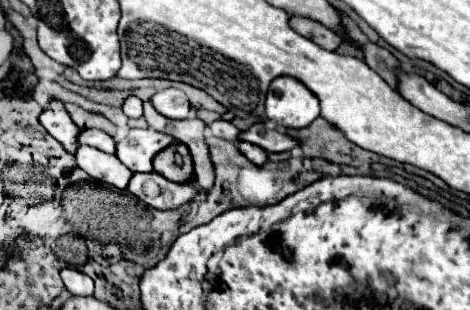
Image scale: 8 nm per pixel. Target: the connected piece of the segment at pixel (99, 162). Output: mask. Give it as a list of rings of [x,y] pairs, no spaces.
[[[78,147],[76,151],[76,163],[80,169],[84,169],[92,179],[110,183],[118,189],[126,189],[132,171],[128,171],[116,155],[102,153],[100,149],[94,147]]]

